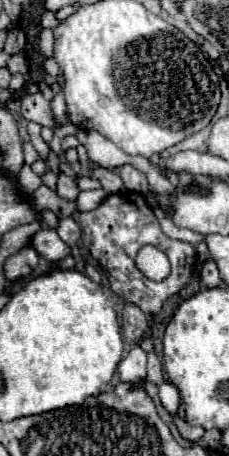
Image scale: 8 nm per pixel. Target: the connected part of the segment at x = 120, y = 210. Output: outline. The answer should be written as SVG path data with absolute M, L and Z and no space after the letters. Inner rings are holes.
M132 193L108 195L94 211L80 213L78 223L82 229L82 241L88 245L92 257L110 275L108 279L112 291L118 293L120 297L124 297L126 301L136 303L144 313L158 313L162 309L162 303L170 295L176 295L190 281L192 265L196 261L194 247L190 243L168 239L160 231L160 225L142 195L132 195ZM144 245L158 247L162 253L168 255L168 259L172 263L172 273L160 283L146 279L134 263L136 253Z

